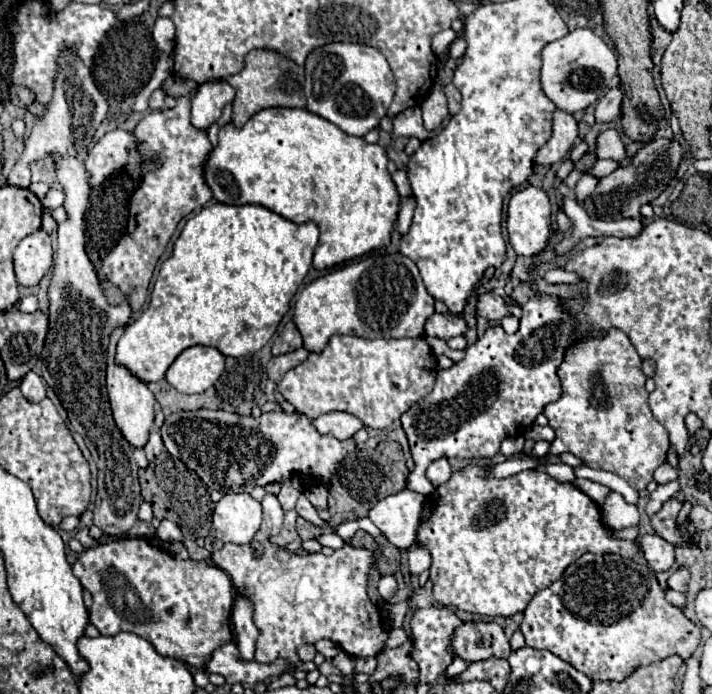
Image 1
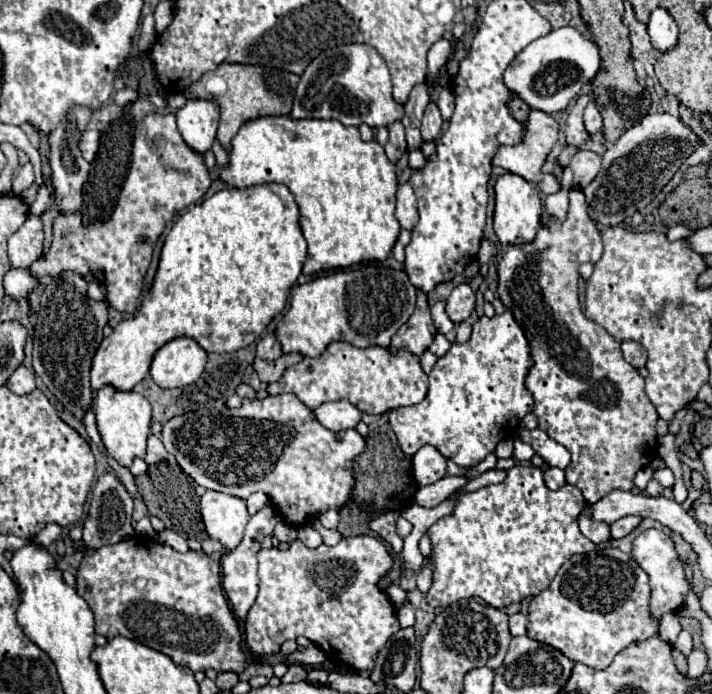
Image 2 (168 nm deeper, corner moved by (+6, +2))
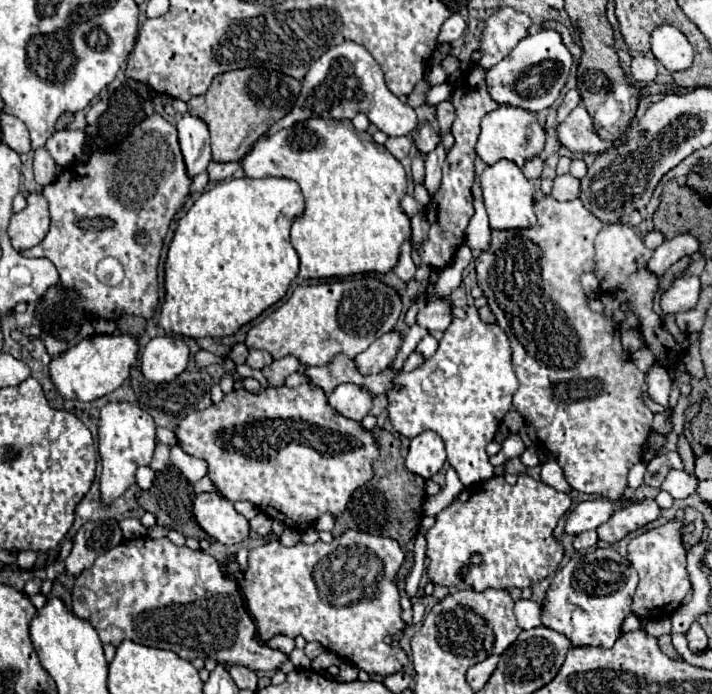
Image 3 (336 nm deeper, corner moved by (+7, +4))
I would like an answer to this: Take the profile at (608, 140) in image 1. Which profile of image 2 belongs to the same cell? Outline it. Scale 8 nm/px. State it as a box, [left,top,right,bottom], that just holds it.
[565,94,589,146]

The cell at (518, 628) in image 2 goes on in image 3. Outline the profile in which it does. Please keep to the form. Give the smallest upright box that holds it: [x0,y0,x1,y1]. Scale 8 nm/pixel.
[514,598,542,630]

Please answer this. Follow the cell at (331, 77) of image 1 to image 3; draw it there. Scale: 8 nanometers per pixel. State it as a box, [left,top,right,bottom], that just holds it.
[264,42,418,136]

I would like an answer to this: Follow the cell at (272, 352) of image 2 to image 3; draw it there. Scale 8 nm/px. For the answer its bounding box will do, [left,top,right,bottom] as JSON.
[246,350,272,370]

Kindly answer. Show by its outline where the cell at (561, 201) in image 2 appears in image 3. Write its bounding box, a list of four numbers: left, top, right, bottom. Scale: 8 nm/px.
[552,174,580,200]

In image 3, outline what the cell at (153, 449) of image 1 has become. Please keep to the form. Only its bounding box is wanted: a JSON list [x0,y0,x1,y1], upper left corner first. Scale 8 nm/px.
[150,444,168,472]

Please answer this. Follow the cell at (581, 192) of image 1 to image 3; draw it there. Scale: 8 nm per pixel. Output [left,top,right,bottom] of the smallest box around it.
[474,196,654,500]

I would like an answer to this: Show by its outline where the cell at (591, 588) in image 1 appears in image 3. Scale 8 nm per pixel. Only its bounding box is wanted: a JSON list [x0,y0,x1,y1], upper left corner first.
[542,548,636,648]

